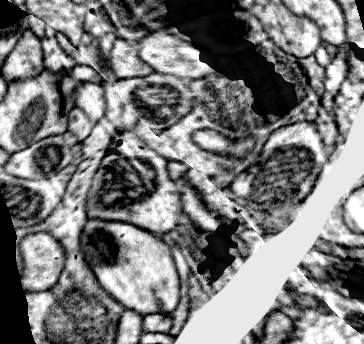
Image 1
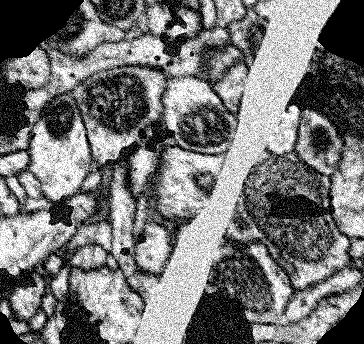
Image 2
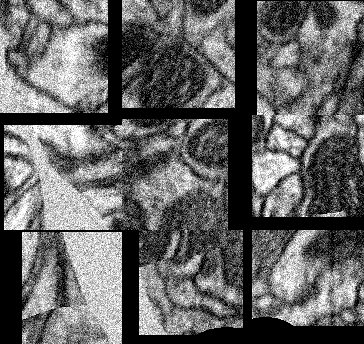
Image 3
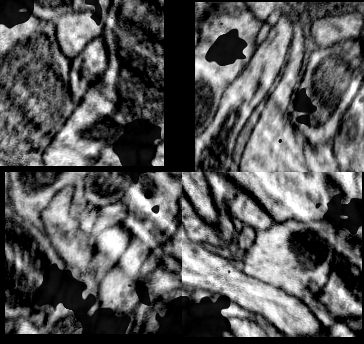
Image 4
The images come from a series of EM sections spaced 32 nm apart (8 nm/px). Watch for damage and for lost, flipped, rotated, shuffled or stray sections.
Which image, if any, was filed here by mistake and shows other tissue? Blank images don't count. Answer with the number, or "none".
none

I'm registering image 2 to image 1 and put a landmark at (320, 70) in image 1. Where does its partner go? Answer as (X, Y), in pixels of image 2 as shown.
(341, 259)

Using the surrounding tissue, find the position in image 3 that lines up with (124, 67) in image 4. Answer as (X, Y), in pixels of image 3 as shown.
(318, 196)

